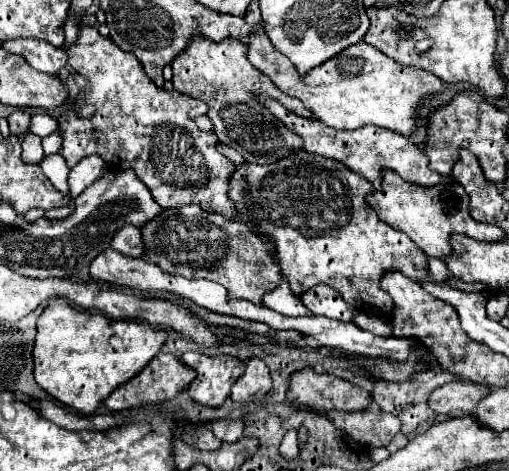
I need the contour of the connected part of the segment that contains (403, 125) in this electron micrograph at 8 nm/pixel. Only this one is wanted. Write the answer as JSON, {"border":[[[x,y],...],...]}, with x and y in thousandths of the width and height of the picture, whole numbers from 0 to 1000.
{"border":[[[501,64],[493,76],[489,123],[497,140],[525,157],[552,195],[587,208],[635,263],[662,276],[701,276],[733,263],[807,289],[823,272],[819,246],[827,217],[839,204],[866,200],[874,191],[874,178],[847,153],[788,140],[721,89],[686,98],[674,115],[650,123],[650,132],[611,149],[611,157],[587,157],[576,132],[532,98],[525,72],[517,64]]]}

